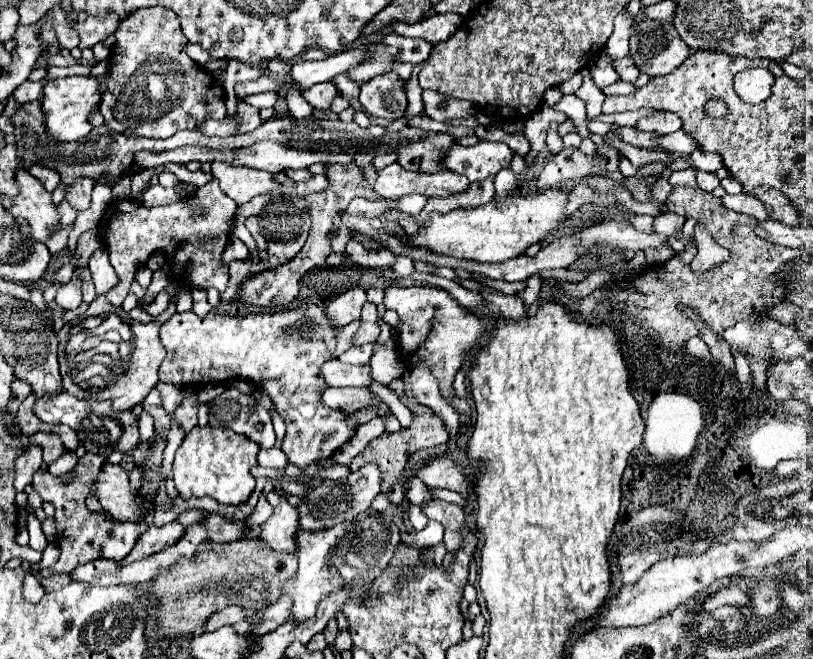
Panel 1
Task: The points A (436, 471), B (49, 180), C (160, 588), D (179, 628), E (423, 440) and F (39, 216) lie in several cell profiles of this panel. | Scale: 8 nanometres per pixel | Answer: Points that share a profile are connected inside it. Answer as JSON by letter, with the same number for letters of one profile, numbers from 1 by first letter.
{"A":1,"B":2,"C":3,"D":3,"E":4,"F":5}

